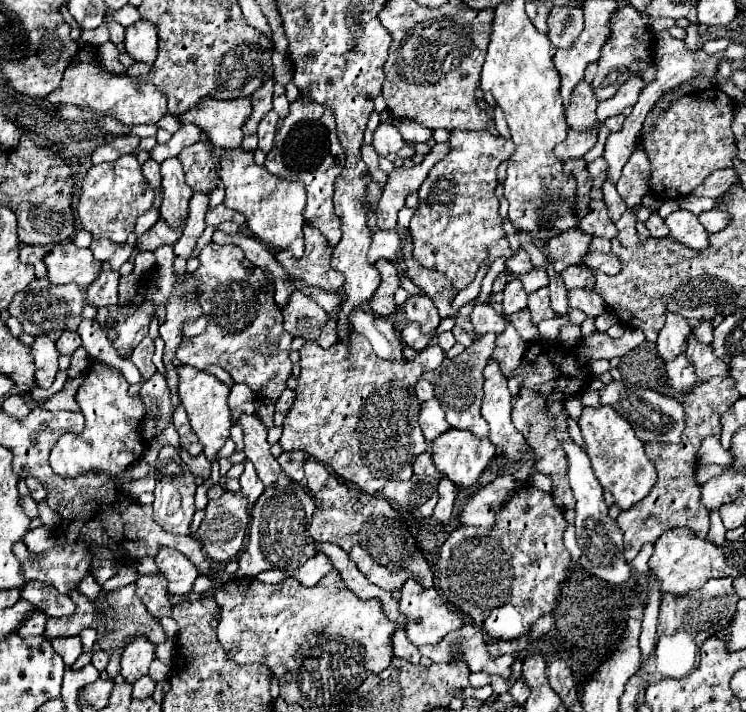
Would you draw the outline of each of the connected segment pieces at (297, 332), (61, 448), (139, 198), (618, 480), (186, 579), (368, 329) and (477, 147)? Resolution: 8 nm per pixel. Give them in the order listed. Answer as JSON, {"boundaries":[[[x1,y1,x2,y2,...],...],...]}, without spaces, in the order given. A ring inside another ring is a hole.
{"boundaries":[[[293,292,289,302,281,308,285,330,291,336,301,336,305,340,315,340,325,322,329,320,327,312,317,306,313,298,307,298,303,292]],[[101,362,91,366,85,384,77,392,77,404,85,416,85,428,81,434,65,434,55,442,49,456,55,474,75,478,87,472,105,472,113,478,143,456,145,442,139,434,139,424,145,416,145,408,141,406,141,398,131,398,127,394,127,388,129,384,119,370]],[[125,154,115,162,103,162,83,176,79,184,79,202,77,202,77,216,85,230,91,232,95,240,109,238,111,242,125,244,127,236,135,228,135,220,145,214,153,206,155,194,147,186,141,164,135,154]],[[597,406,597,408,583,408,583,414,577,420,587,456,591,458,591,466,597,474,599,484,603,490,613,494,615,504,621,510,629,510,633,504,643,500,657,482,657,472,653,462,645,456,643,442,635,436,629,422,625,422,611,406]],[[167,546,159,548,155,564,159,572,169,580,167,588,171,594,189,594,195,578,199,576,197,568,193,566,193,562,189,562,189,558]],[[357,310,357,314,353,314,351,318,351,326,355,332,363,334,371,342,373,352,377,356,393,362,407,362,407,358,403,356,403,344,397,338,395,326,387,318,365,310]],[[451,130,449,132,449,154,437,162,427,180,419,188,419,208,415,216,411,218,409,234,413,240,413,260,417,260,423,268,427,270,437,270,447,276,455,292,461,292,471,284,475,278,481,262,497,256,511,256,511,248,507,242,507,236,501,228,501,216,499,216,499,200,495,198,495,186,497,186,497,176,495,170,501,162,509,160,511,154,515,152,515,146,511,140,505,140,499,134,491,132,465,132,465,130]]]}

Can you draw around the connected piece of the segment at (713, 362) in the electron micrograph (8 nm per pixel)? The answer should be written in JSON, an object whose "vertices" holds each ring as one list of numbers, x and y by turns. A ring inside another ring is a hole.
{"vertices":[[693,336,687,340,685,356,695,366,695,374,697,374,699,382,707,382,713,376,729,374,729,366,725,366,725,362,721,362,719,358,713,356,711,346,701,346]]}

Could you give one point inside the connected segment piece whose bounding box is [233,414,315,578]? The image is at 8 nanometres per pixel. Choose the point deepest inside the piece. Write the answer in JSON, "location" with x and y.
{"location":[279,537]}

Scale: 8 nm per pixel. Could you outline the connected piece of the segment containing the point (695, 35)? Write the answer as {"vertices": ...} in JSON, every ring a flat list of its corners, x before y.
{"vertices":[[689,24,689,28,687,28,685,46,687,46,689,50,693,50,693,52,701,50,701,36,699,36,699,32,697,32,697,26,695,26,695,24]]}

